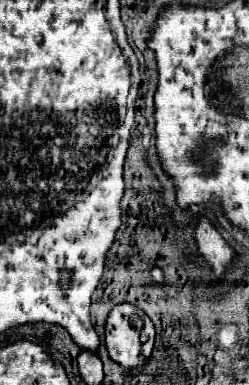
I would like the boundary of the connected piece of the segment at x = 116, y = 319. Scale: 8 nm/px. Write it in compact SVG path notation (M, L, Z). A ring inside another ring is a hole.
M116 304L106 320L106 348L114 362L134 368L150 358L154 346L154 326L150 318L134 304ZM146 334L146 342L142 342Z

